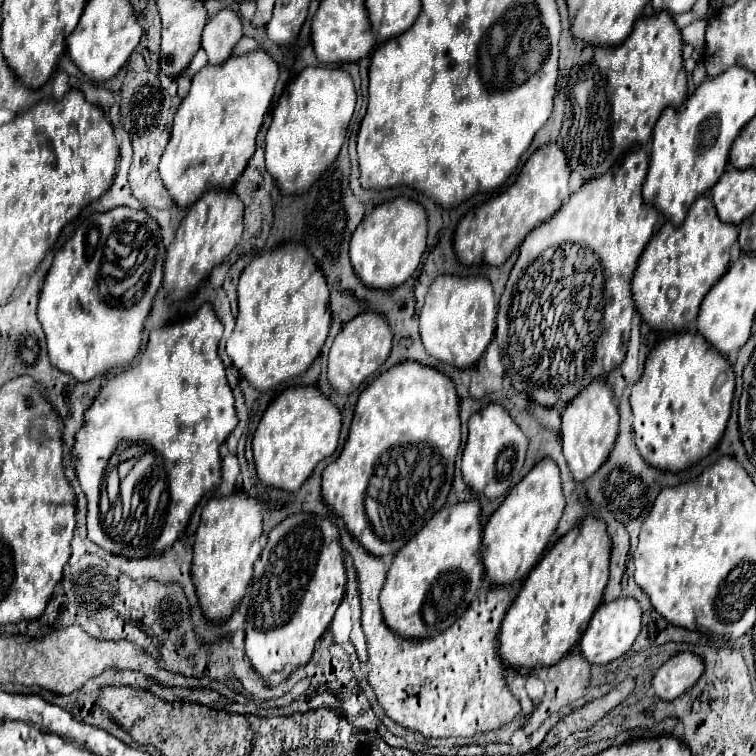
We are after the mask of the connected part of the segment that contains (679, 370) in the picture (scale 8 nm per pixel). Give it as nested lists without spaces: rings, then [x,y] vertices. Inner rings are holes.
[[[675,334],[659,342],[647,356],[641,380],[631,388],[633,436],[643,460],[663,472],[681,472],[697,464],[723,438],[731,414],[733,392],[735,392],[735,374],[729,360],[719,352],[711,352],[703,336]]]

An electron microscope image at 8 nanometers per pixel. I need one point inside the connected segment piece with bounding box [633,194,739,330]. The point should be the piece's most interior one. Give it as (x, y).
(689, 260)

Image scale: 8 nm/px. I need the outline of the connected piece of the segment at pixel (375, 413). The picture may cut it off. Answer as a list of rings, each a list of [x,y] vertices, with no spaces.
[[[401,362],[393,368],[389,368],[387,372],[383,372],[379,378],[375,378],[359,396],[357,408],[355,408],[355,416],[349,428],[349,438],[343,446],[341,456],[331,462],[325,470],[323,470],[323,486],[321,486],[321,496],[323,500],[335,510],[335,514],[339,518],[343,518],[347,530],[363,544],[363,548],[367,552],[371,552],[373,556],[385,556],[385,554],[397,554],[431,518],[433,514],[437,514],[445,502],[447,502],[447,494],[453,486],[453,468],[455,468],[455,456],[461,444],[461,422],[459,422],[459,398],[455,394],[455,384],[451,378],[447,378],[443,372],[431,368],[431,366],[423,366],[419,362]]]

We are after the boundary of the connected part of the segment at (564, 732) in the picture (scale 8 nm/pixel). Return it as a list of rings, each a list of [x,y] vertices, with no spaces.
[[[627,678],[623,680],[617,688],[613,688],[609,694],[605,694],[603,698],[599,700],[591,700],[587,702],[583,708],[577,708],[573,710],[567,718],[563,718],[549,734],[547,738],[543,740],[543,744],[539,746],[539,750],[547,750],[551,746],[555,746],[557,742],[565,740],[569,734],[577,732],[577,730],[587,730],[587,728],[593,728],[593,724],[597,720],[601,720],[605,714],[609,714],[615,706],[619,706],[635,688],[635,680],[633,678]]]

